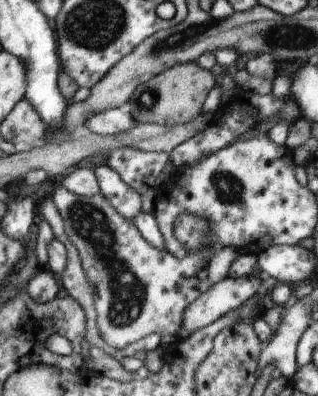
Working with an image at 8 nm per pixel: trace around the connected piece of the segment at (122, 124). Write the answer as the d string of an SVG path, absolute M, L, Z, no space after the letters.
M112 108L89 116L83 126L93 134L114 135L127 132L135 123L135 118L126 109Z

